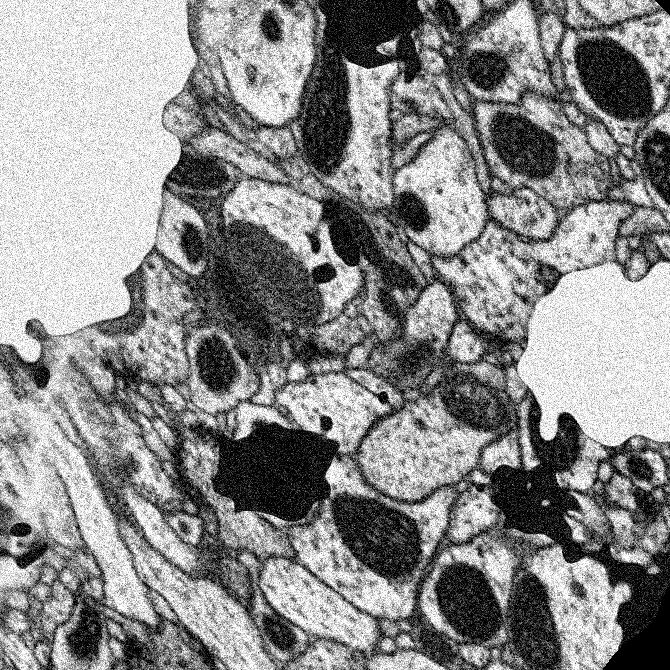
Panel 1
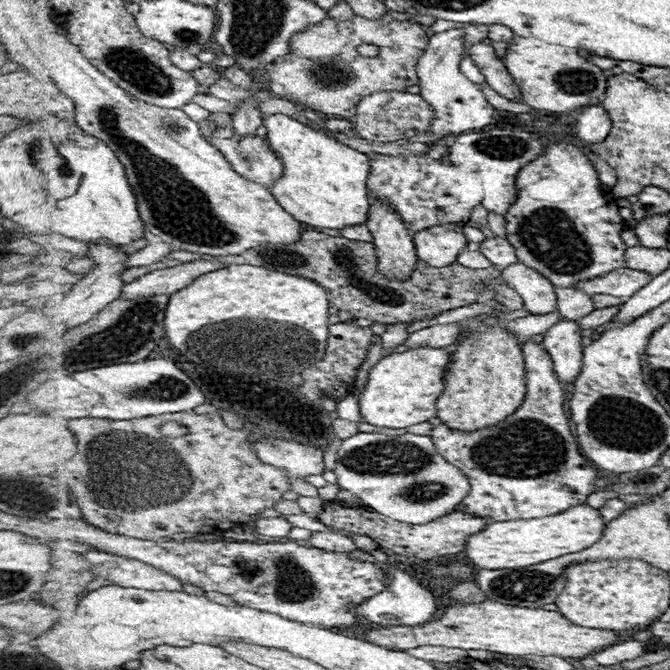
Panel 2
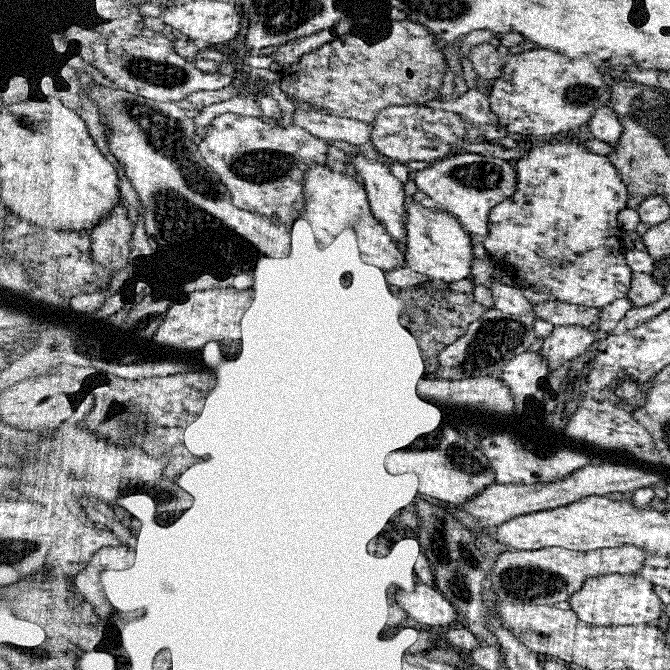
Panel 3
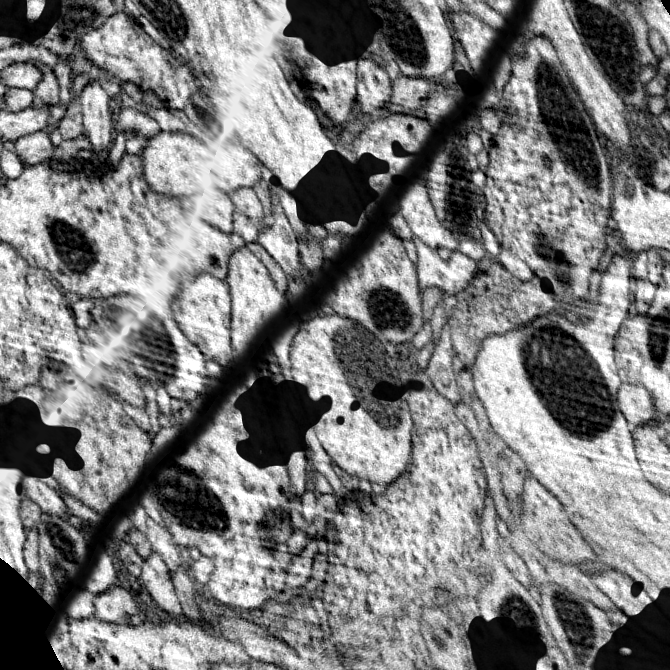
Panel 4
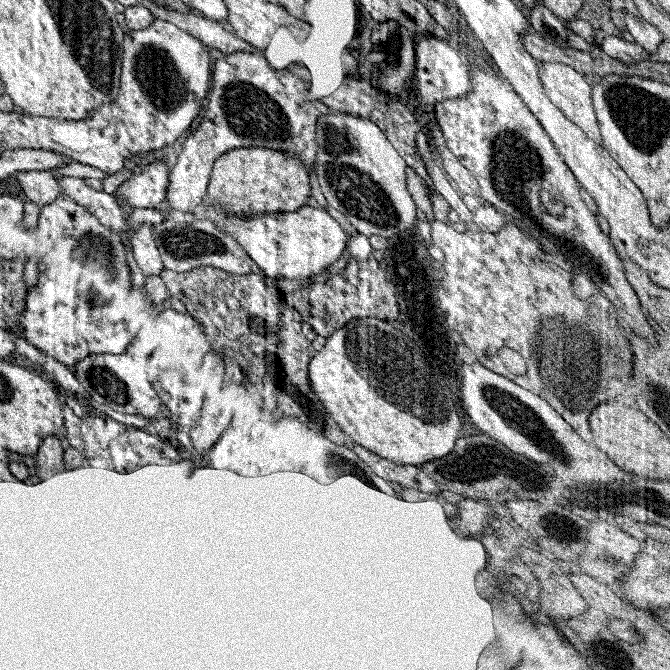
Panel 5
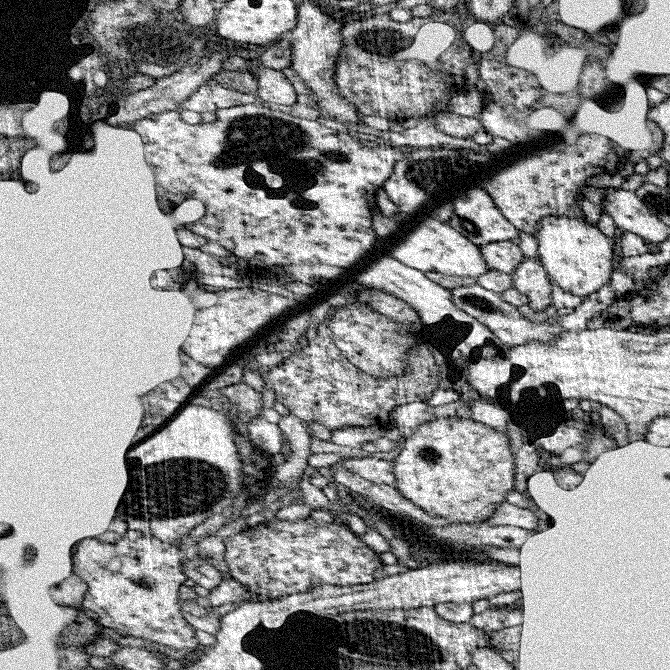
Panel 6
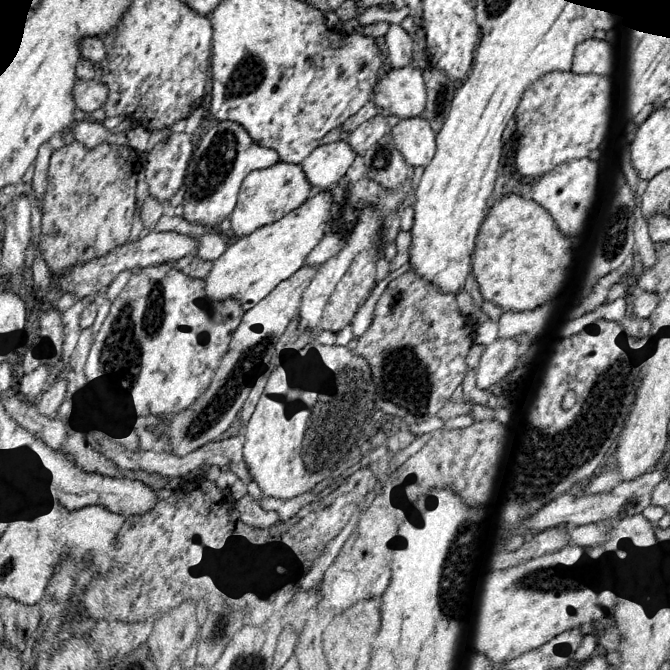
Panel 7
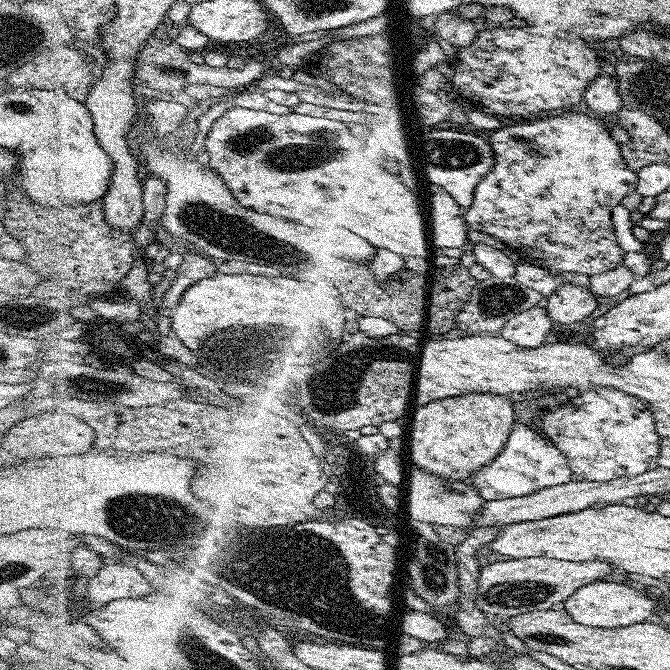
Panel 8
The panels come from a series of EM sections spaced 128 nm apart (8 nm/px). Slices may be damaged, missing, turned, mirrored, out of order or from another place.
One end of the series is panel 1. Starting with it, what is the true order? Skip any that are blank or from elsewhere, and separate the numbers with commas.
1, 2, 5, 3, 8, 7, 4, 6

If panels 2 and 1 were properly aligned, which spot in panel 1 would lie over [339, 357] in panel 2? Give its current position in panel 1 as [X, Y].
[324, 345]

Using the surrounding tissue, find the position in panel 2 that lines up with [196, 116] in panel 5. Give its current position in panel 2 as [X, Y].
[572, 415]

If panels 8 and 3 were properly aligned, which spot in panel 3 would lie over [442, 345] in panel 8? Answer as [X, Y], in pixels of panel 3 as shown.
[443, 388]

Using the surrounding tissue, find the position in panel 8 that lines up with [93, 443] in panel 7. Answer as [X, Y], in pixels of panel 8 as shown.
[160, 137]

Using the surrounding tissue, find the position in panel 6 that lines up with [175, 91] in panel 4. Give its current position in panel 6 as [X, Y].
[635, 308]

